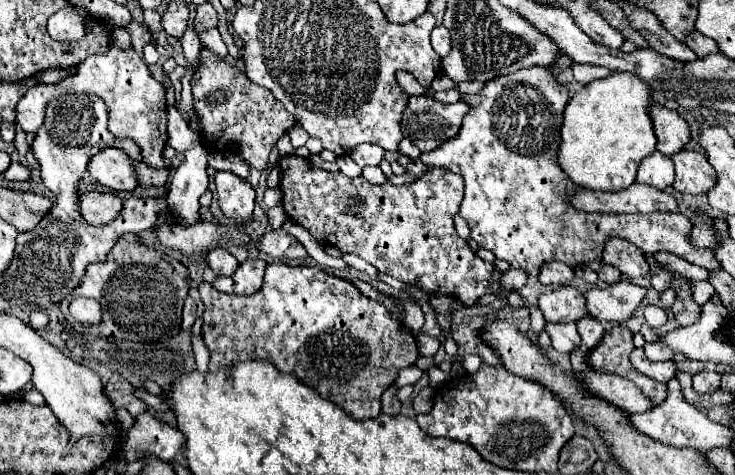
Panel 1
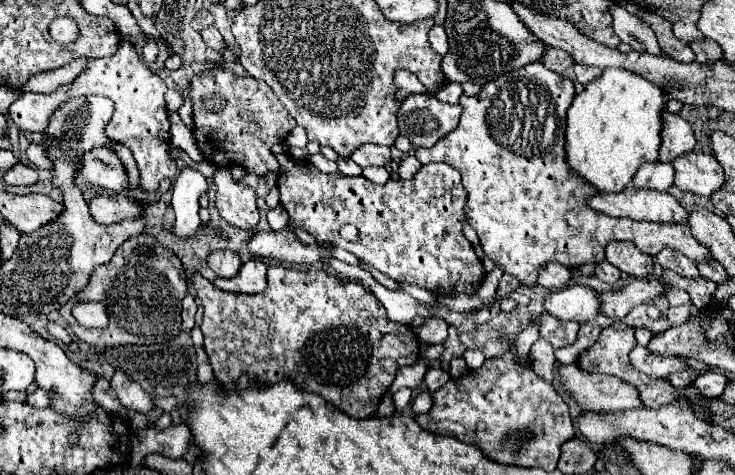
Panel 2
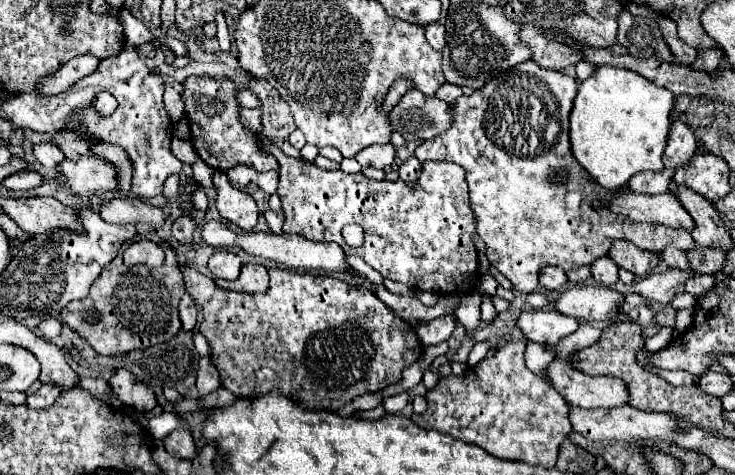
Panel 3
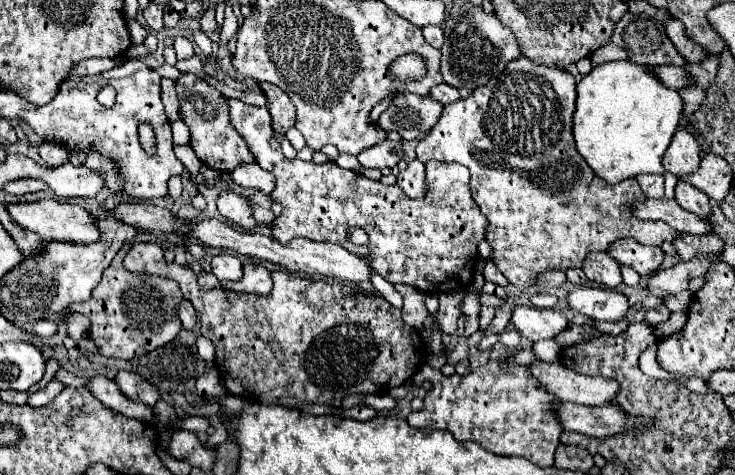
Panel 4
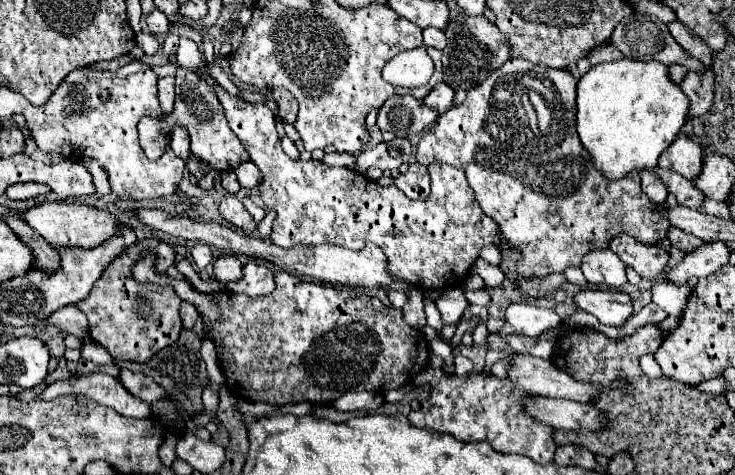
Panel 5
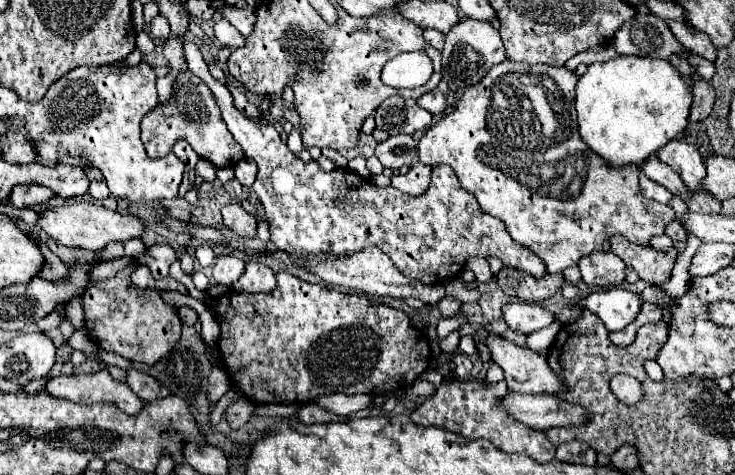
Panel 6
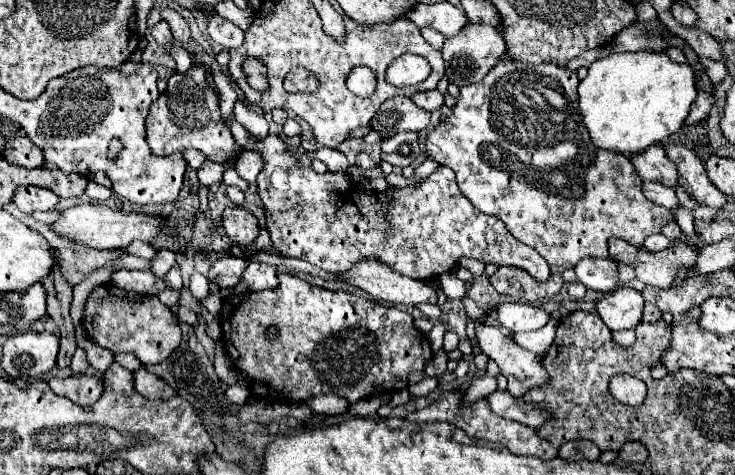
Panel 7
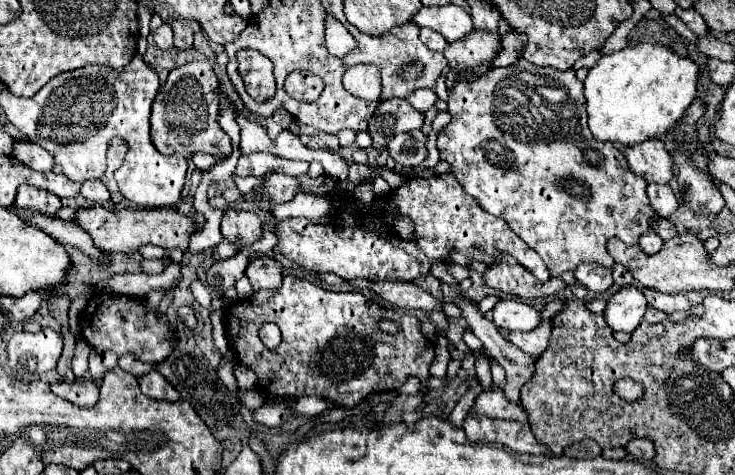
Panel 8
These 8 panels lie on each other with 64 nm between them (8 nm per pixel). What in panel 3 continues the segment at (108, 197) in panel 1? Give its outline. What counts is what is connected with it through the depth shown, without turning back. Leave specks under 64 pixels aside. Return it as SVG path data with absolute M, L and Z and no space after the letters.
M114 198L108 204L102 204L100 216L110 224L148 224L150 228L162 228L162 224L166 222L162 208L150 206L140 198Z

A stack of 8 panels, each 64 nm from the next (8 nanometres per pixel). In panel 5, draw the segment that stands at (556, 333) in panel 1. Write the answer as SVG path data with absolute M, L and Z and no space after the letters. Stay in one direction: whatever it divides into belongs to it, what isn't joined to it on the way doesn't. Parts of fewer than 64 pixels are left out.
M518 302L518 304L510 304L506 308L506 322L518 334L528 336L528 338L536 338L536 336L540 336L540 332L556 328L562 322L562 318L554 310L538 308L534 304L526 304L526 302Z

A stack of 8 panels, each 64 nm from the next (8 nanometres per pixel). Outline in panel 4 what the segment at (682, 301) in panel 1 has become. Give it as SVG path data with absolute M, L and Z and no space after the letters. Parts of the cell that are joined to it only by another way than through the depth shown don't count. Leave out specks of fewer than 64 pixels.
M656 306L656 308L652 308L644 314L644 322L648 322L650 326L656 326L660 322L666 322L668 316L670 316L670 312L668 312L666 306Z

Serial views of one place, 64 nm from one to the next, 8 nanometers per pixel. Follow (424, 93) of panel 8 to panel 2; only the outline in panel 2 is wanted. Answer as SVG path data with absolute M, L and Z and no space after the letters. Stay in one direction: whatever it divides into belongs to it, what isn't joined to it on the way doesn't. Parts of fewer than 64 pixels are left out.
M446 82L434 96L436 96L440 102L458 104L458 98L462 96L462 86L460 86L460 84L454 84L454 82Z

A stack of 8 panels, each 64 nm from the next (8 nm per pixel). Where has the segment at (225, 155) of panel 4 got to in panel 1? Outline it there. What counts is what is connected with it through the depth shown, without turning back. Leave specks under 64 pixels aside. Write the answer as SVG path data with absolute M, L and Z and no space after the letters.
M202 50L202 64L192 80L194 110L200 118L200 136L210 154L238 154L250 168L260 172L268 170L268 156L276 140L284 136L294 124L294 116L268 92L248 80L224 58L218 58L210 50Z

